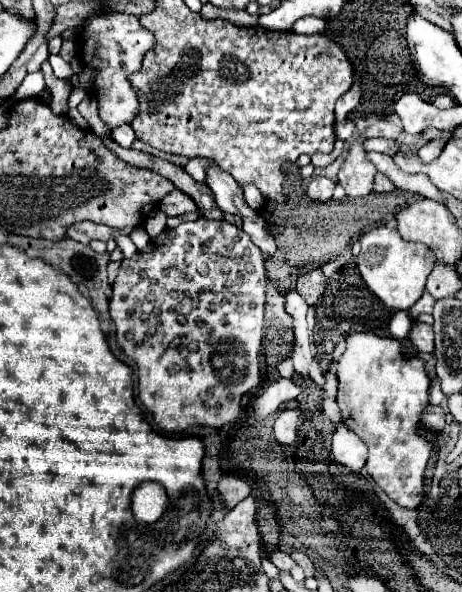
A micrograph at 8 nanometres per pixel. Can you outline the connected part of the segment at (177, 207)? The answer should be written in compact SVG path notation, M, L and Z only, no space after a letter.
M175 189L159 202L159 210L167 216L181 216L185 212L195 212L197 206L187 194Z

